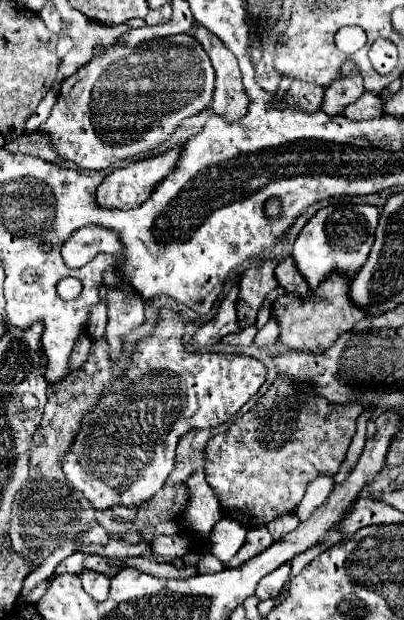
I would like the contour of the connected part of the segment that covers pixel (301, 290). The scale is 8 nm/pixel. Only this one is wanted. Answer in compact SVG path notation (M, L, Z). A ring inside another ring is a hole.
M286 257L282 263L278 263L276 267L276 279L278 285L286 291L286 293L296 293L298 297L308 297L308 287L304 283L304 279L300 279L300 273L294 269L292 257Z

